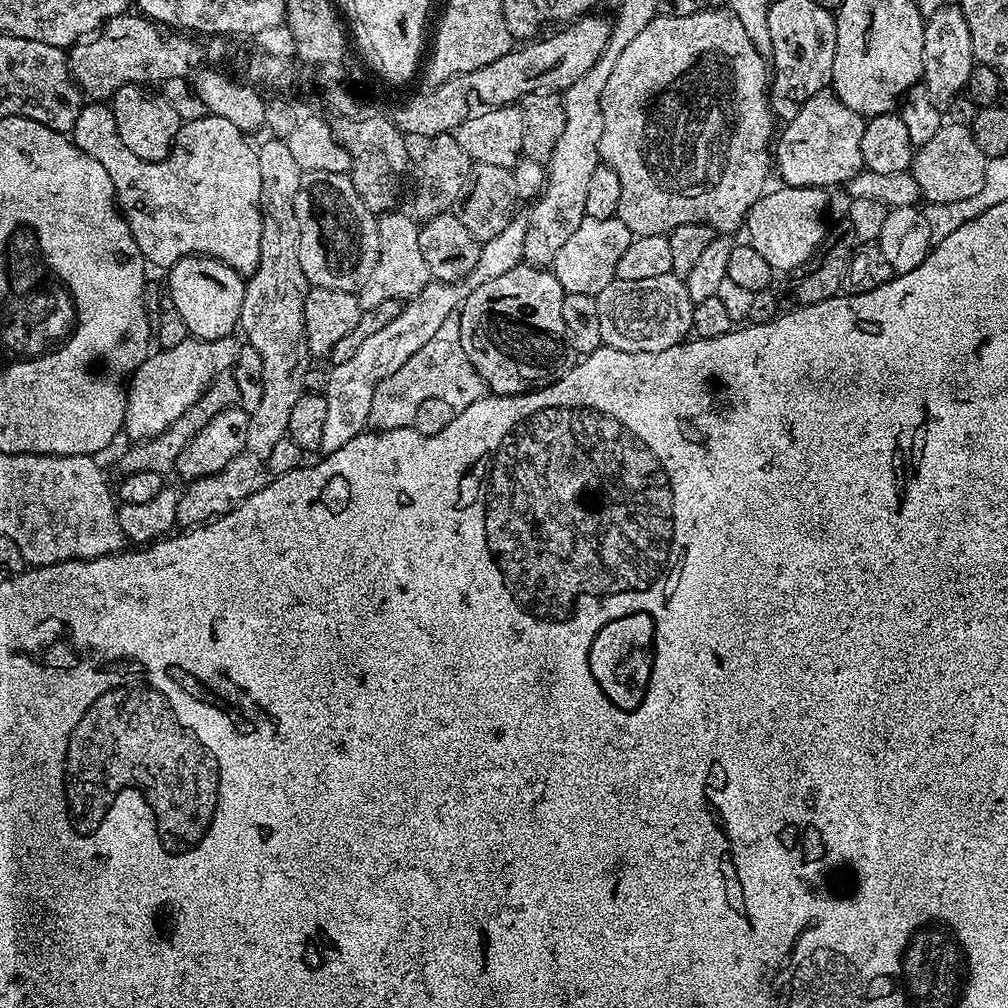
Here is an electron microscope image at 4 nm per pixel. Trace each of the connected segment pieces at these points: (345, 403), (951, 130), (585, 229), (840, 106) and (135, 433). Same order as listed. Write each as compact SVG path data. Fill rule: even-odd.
M513 218L494 238L483 241L480 257L474 270L465 280L455 284L447 284L441 280L432 280L418 295L413 296L401 307L399 314L378 334L366 338L362 346L358 346L354 358L346 358L346 362L335 365L328 373L328 389L323 392L326 398L326 423L322 429L322 442L319 451L327 454L346 446L350 438L360 435L368 428L370 418L370 401L374 399L374 390L380 380L384 380L394 370L398 370L438 331L438 326L446 322L464 303L467 296L482 282L490 282L490 278L498 278L506 274L506 270L514 270L524 260L526 246L526 223L523 219Z
M941 123L938 134L930 142L915 149L910 169L914 182L918 182L920 195L929 204L962 202L982 190L986 178L988 160L982 154L978 142L974 142L971 127L964 124Z
M617 215L610 218L585 216L582 222L578 222L578 230L574 230L574 234L566 238L562 250L558 250L550 265L550 271L556 275L565 292L596 297L616 279L618 262L622 258L622 253L626 251L626 246L630 246L633 239L632 232Z
M825 90L814 94L814 98L810 98L802 106L802 110L798 110L798 114L794 114L794 118L787 121L783 125L784 133L779 133L778 139L774 144L774 168L780 171L780 176L785 185L789 188L823 188L825 190L832 190L835 184L840 184L840 186L847 185L850 178L854 178L861 170L864 168L864 163L862 162L862 130L866 123L865 117L859 116L854 110L850 110L850 106L846 106L842 101L837 98L836 93L831 90Z
M235 335L213 340L189 338L178 342L178 346L160 348L148 355L127 381L128 401L122 431L133 442L139 442L162 434L162 430L178 422L220 373L234 367L242 347L241 341L236 339Z

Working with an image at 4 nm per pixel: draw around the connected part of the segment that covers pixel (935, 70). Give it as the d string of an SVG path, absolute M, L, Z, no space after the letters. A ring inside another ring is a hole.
M949 6L928 16L924 22L924 74L922 82L930 90L930 98L938 109L946 106L968 86L970 70L974 63L970 26L966 24L964 11L958 6Z

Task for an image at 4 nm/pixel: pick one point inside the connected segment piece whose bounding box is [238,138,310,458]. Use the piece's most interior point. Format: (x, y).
(272, 317)

